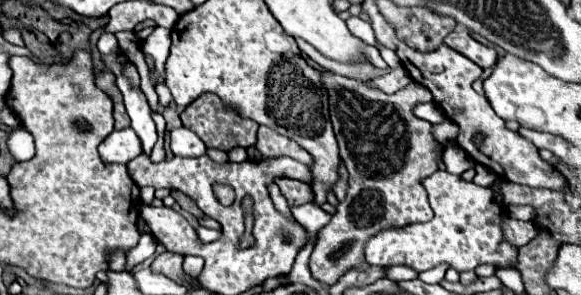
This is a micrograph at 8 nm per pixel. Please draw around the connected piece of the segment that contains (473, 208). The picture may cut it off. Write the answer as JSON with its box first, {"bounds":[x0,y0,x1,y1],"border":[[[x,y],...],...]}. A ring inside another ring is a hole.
{"bounds":[365,171,517,273],"border":[[[435,171],[425,177],[423,187],[429,195],[433,219],[427,223],[391,227],[373,235],[365,245],[365,261],[369,265],[407,265],[419,273],[439,263],[449,263],[457,271],[471,271],[481,263],[515,267],[517,249],[503,241],[501,231],[501,221],[507,215],[505,209],[495,203],[491,187],[479,187],[445,171]]]}

